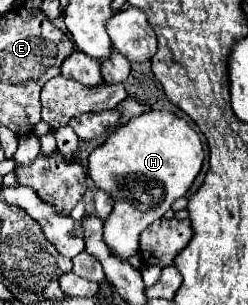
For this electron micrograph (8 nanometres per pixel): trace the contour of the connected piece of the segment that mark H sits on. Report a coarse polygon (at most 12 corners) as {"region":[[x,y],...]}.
{"region":[[166,110],[118,126],[88,156],[114,198],[104,242],[120,258],[204,162]]}

